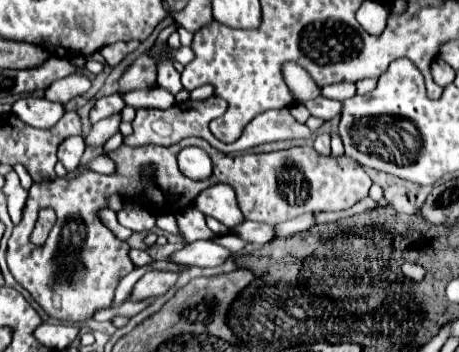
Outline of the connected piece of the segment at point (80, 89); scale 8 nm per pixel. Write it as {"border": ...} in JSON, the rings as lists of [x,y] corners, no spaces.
{"border":[[[71,75],[71,77],[65,77],[65,79],[55,81],[55,83],[45,91],[45,97],[47,97],[49,101],[67,103],[69,99],[75,99],[75,97],[83,95],[87,89],[89,89],[89,79],[87,79],[87,77],[83,77],[83,75]]]}

